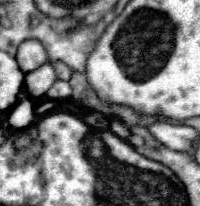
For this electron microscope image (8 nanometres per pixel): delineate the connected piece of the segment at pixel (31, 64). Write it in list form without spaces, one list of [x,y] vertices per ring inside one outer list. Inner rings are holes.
[[[24,40],[18,48],[16,60],[18,60],[18,66],[22,68],[22,72],[28,74],[28,72],[40,68],[42,64],[46,64],[48,56],[46,56],[44,46],[38,40]]]

